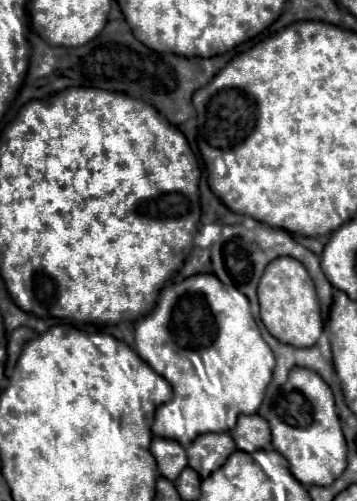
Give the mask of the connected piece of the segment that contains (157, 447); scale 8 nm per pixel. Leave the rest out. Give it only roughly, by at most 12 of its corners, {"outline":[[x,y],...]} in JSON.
{"outline":[[156,437],[150,451],[158,471],[174,481],[188,465],[184,447]]}

